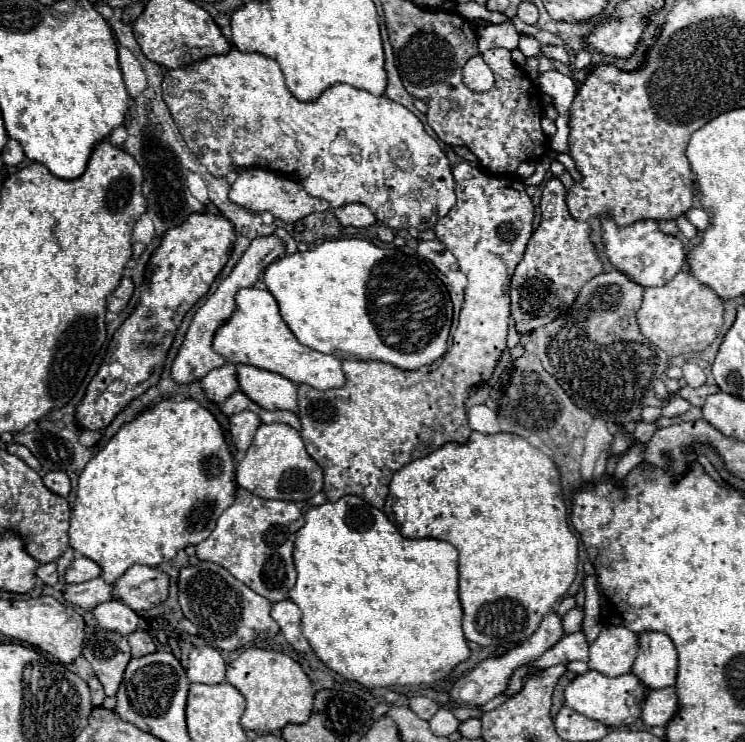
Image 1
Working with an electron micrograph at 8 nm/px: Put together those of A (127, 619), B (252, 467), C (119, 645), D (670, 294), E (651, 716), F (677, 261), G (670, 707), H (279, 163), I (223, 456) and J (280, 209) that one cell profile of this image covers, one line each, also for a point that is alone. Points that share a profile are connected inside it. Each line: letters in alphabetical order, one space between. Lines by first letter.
A
B
C
D
E G
F
H
I
J

